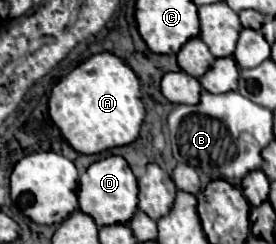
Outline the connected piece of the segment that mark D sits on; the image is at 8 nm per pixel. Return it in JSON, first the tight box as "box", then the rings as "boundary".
{"box":[78,155,138,227],"boundary":[[[112,155],[112,157],[92,163],[80,175],[78,183],[80,183],[80,191],[78,191],[80,209],[86,215],[90,215],[98,227],[128,223],[134,217],[134,213],[138,211],[138,183],[124,157]]]}

